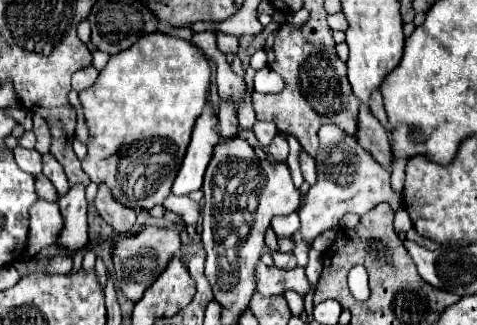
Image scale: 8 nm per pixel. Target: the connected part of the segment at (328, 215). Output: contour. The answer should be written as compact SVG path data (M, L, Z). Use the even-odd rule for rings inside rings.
M334 123L322 125L318 131L320 149L316 155L316 183L306 193L306 205L298 211L302 227L294 233L296 249L294 255L298 259L298 267L306 267L308 263L308 241L314 241L314 237L330 227L336 227L342 215L356 213L364 215L372 207L376 207L382 201L388 201L394 211L402 207L402 197L392 191L390 187L390 171L384 167L378 167L378 163L364 151L356 137L340 131Z

